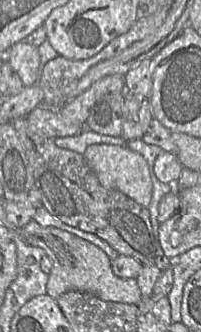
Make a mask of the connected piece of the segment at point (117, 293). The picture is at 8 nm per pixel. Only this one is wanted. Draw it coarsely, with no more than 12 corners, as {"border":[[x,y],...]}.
{"border":[[56,227],[25,241],[52,265],[46,294],[70,290],[139,305],[136,278],[120,278],[93,243]]}

